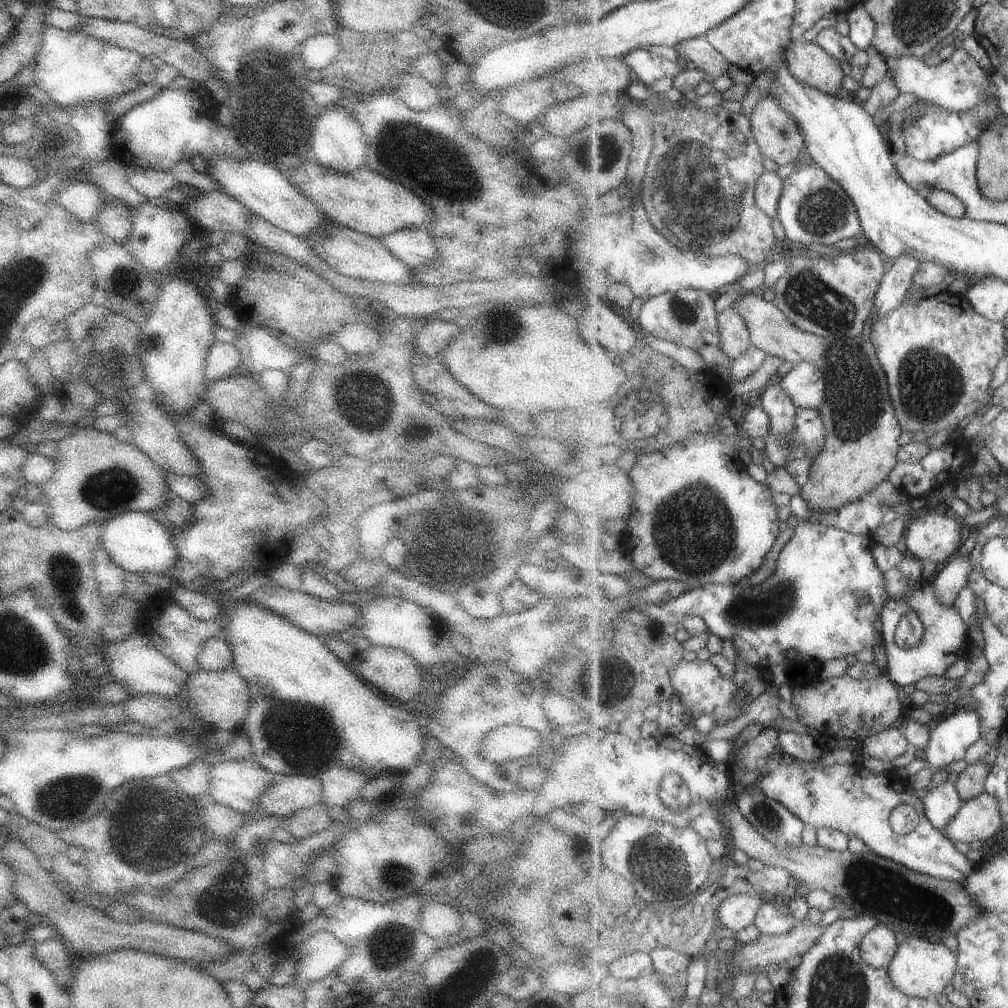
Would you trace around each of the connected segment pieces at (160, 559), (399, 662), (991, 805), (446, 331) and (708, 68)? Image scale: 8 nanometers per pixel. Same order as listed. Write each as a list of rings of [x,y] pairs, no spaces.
[[[132,511],[124,512],[120,516],[116,516],[112,520],[108,520],[106,524],[102,524],[100,529],[102,531],[99,543],[104,546],[108,556],[122,568],[125,572],[132,572],[133,574],[158,574],[170,575],[170,570],[174,564],[178,562],[178,550],[176,545],[172,542],[172,534],[167,530],[156,518],[152,518],[148,512]]]
[[[372,645],[363,654],[360,654],[358,668],[361,678],[367,683],[373,684],[378,691],[384,692],[390,698],[397,700],[398,703],[410,702],[412,698],[418,696],[424,682],[423,670],[412,656],[399,648],[388,648]]]
[[[984,793],[971,798],[948,824],[945,833],[954,842],[989,842],[999,836],[1006,827],[1000,800]]]
[[[439,316],[427,319],[424,328],[417,329],[417,346],[424,356],[442,356],[445,348],[460,334],[456,320],[445,321]]]
[[[707,34],[684,40],[676,48],[687,60],[703,69],[713,80],[726,75],[726,72],[730,70],[730,60],[726,60],[726,56],[714,48]]]

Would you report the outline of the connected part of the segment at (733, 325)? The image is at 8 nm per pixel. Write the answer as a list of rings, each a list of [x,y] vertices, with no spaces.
[[[733,306],[720,314],[719,321],[720,334],[723,336],[721,350],[734,362],[752,348],[753,340],[748,321]]]

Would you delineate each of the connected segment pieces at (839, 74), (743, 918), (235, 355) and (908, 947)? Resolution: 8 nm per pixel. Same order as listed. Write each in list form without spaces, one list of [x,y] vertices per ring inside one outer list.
[[[803,39],[793,40],[786,53],[792,74],[800,82],[810,84],[832,96],[851,96],[842,89],[846,80],[842,62],[830,56],[820,44]]]
[[[737,894],[724,901],[720,908],[719,919],[730,930],[739,933],[756,922],[760,908],[763,908],[764,904],[766,900],[757,895]]]
[[[216,339],[208,352],[205,368],[207,380],[218,382],[224,378],[238,375],[241,370],[243,370],[243,362],[234,343]]]
[[[908,935],[900,945],[896,958],[889,967],[892,980],[896,986],[911,997],[935,999],[944,994],[946,988],[953,984],[958,970],[958,954],[954,954],[942,940],[928,940],[920,935]]]

